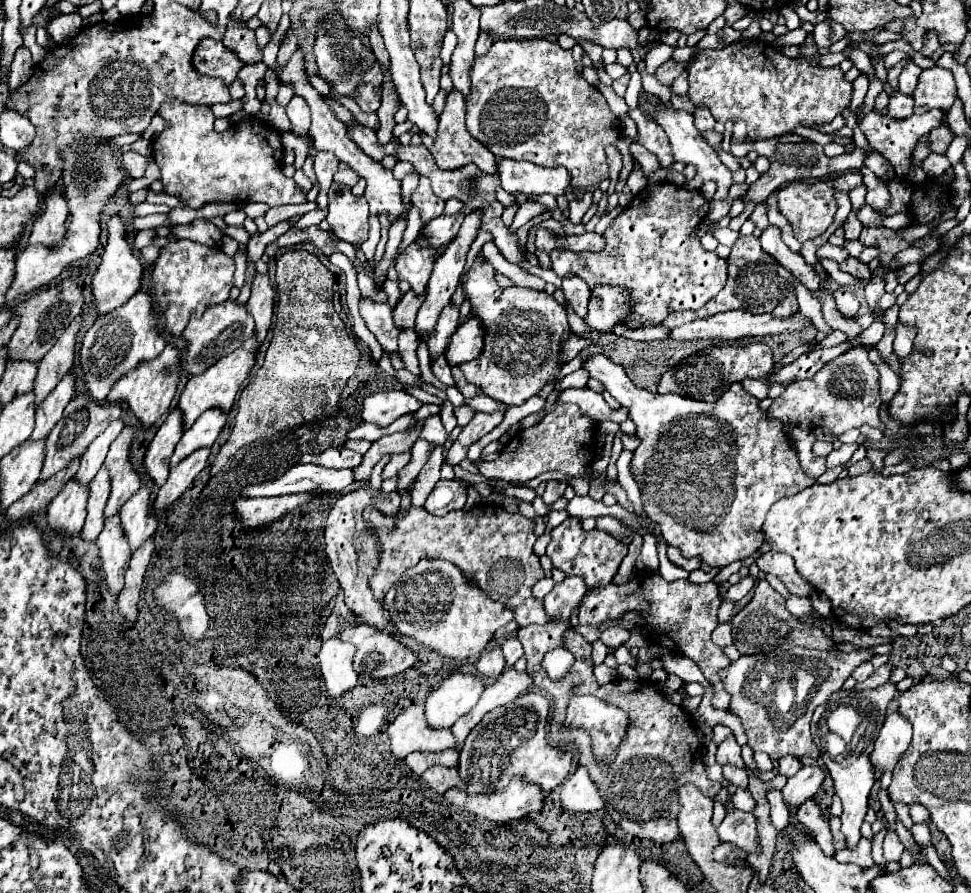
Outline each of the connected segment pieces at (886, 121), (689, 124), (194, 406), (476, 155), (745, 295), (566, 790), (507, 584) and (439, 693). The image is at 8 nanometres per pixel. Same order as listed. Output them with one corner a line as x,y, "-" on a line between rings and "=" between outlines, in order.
930,110
930,112
922,114
922,116
912,114
912,116
904,118
904,120
870,112
870,114
866,114
866,118
858,120
858,128
864,132
864,136
866,136
870,148
876,150
876,152
880,152
880,154
894,166
898,178
906,178
906,174
910,172
910,168
912,168
912,164
910,164
910,154
912,154
912,150
916,148
918,138
920,138
922,134
926,134
926,132
932,132
934,128
938,128
938,126
942,126
942,124
944,124
944,114
942,114
942,110
=
640,90
640,96
638,96
638,108
642,110
642,114
650,116
654,122
658,122
658,124
664,128
664,132
666,132
668,138
670,138
670,144
672,144
672,150
674,150
674,158
676,158
676,162
694,164
694,166
698,168
696,178
692,178
692,180
686,182
684,186
686,186
688,190
698,190
704,182
714,180
714,182
718,184
718,190
716,190
716,196
714,196
714,198
716,198
716,200
722,200
722,196
728,194
728,188
730,188
730,182
732,182
732,174
730,174
730,170
720,162
720,158
716,156
716,152
706,144
706,140
700,136
700,132
698,132
696,126
694,126
694,118
692,118
692,114
682,112
682,110
674,110
672,104
666,106
662,100
658,100
656,104
652,104
652,102
648,102
648,100
644,98
644,90
=
256,336
248,338
238,350
234,350
232,354
220,358
220,362
216,362
214,366
206,368
202,374
196,374
188,380
182,396
180,396
180,410
184,414
184,430
188,430
202,412
206,412
208,408
222,408
222,410
230,410
236,398
236,392
240,390
242,382
250,376
252,368
256,364
=
452,92
446,96
446,106
444,106
444,112
440,116
440,124
438,124
438,134
434,138
434,144
430,148
430,154
434,156
436,164
442,168
442,170
454,170
454,168
460,168
460,166
466,166
470,162
474,162
480,170
484,170
486,174
496,174
498,170
498,164
496,164
496,156
486,150
486,146
482,146
478,140
474,140
470,136
470,132
466,130
466,124
464,124
464,96
458,94
458,92
=
740,236
736,244
732,246
732,252
728,256
728,280
726,286
710,300
706,306
700,310
682,310
670,314
662,324
666,328
678,328
686,322
714,316
718,312
728,312
728,310
748,310
752,314
764,314
772,312
774,306
782,300
786,292
794,292
794,282
798,282
786,268
782,268
772,256
766,256
766,252
760,248
760,240
750,240
750,236
=
578,766
576,772
564,782
560,800
562,806
572,812
596,812
604,806
604,800
598,794
598,786
584,766
=
478,504
470,510
452,510
440,518
418,506
410,506
406,512
398,510
394,516
386,516
368,506
364,510
364,520
374,530
380,546
380,562
368,582
378,602
384,600
388,588
408,568
412,568
422,556
428,556
444,558
456,564
466,578
486,590
492,600
510,606
520,628
528,624
552,622
550,614
544,610
544,604
532,596
532,586
544,576
544,570
538,556
532,552
536,536
534,522
530,518
510,514
496,504
=
454,672
426,698
426,720
432,728
450,728
478,702
484,680
474,674

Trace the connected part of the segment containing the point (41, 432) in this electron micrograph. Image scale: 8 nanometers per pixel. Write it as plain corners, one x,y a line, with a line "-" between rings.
70,370
58,382
58,386
46,396
46,400
42,400
42,404
36,408
36,428
30,438
46,438
50,434
54,424
62,418
66,404
74,398
76,392
74,386
76,386
76,374
74,370

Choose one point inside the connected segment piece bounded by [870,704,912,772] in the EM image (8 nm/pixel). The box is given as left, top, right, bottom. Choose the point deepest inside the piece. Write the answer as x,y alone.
895,736

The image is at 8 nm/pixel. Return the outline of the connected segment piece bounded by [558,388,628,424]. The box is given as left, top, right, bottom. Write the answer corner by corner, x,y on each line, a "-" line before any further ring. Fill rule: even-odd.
568,388
558,396
558,402
574,402
580,406
580,410
594,418
596,422
604,422
604,420
612,420
612,422
622,422
628,418
628,410
620,408
620,410
610,410
606,400
602,398
602,394
596,394
588,388

